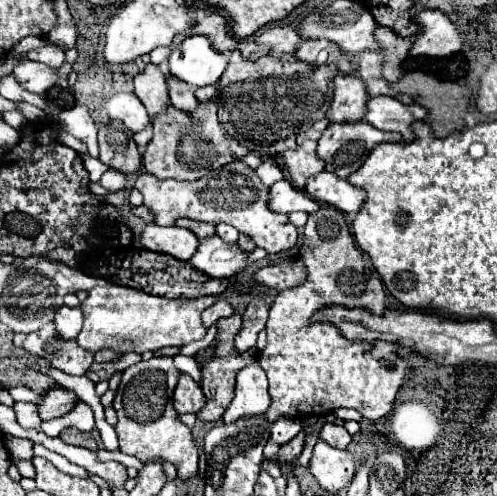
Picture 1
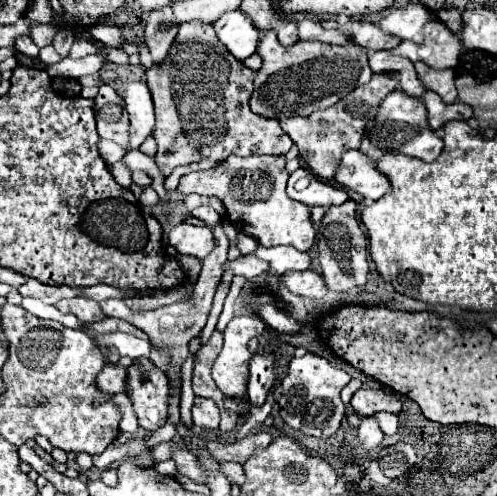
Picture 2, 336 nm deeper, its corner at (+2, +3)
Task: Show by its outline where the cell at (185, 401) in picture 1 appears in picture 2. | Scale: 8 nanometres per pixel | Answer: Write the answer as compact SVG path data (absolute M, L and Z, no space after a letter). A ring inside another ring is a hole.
M196 397L192 407L192 417L194 417L194 423L204 429L216 429L220 425L220 409L218 405L214 405L212 399Z

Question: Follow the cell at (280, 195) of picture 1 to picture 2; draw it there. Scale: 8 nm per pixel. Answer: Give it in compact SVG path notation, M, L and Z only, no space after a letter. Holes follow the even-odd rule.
M296 169L290 179L288 179L288 187L286 193L290 199L300 201L308 207L332 207L332 205L342 205L348 195L344 189L338 189L330 183L320 181L318 177L314 177L308 169Z

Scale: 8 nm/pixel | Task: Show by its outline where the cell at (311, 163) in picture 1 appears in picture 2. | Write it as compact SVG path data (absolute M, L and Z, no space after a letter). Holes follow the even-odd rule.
M372 75L372 79L366 85L350 91L342 101L338 101L338 105L324 109L324 111L316 111L310 117L284 119L280 125L282 125L284 133L290 135L290 139L298 147L300 159L308 165L308 169L316 177L328 181L328 179L334 177L338 157L348 149L358 149L366 121L370 117L374 117L374 109L378 107L382 97L386 97L394 89L398 89L398 79L394 79L390 75Z

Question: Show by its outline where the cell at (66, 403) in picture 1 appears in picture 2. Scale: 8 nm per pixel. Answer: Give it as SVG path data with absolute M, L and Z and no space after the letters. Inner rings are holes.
M106 365L96 377L96 387L104 393L124 391L124 387L126 387L126 369L116 367L116 365Z

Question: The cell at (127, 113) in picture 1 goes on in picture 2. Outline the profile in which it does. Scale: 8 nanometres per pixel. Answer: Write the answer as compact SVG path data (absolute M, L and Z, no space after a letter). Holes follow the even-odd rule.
M134 81L124 91L126 111L130 115L130 149L138 149L144 137L154 131L154 107L146 81Z

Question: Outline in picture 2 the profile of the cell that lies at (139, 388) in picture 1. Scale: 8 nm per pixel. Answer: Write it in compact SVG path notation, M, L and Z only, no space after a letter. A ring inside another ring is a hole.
M140 357L128 369L126 393L132 401L138 425L146 431L156 431L166 423L168 377L150 359Z

